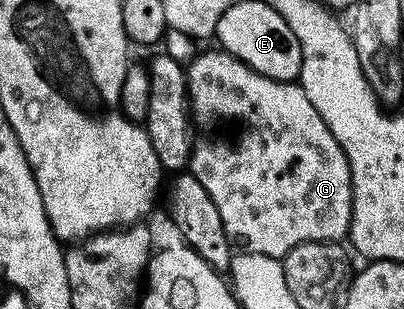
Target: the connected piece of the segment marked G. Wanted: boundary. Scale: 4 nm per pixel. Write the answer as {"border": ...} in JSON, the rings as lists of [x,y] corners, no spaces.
{"border":[[[224,50],[217,52],[198,51],[187,64],[187,83],[189,85],[189,107],[192,115],[197,116],[205,124],[234,124],[237,127],[237,137],[228,140],[225,136],[209,136],[206,140],[194,139],[189,153],[188,171],[199,180],[200,185],[207,190],[211,200],[215,202],[216,209],[222,218],[223,230],[229,236],[230,241],[238,249],[264,256],[284,258],[295,246],[305,244],[309,240],[323,240],[337,242],[349,235],[349,223],[353,213],[353,183],[351,182],[351,170],[339,142],[335,142],[335,134],[327,130],[323,118],[319,118],[319,110],[311,106],[311,98],[301,89],[300,83],[286,82],[284,80],[272,80],[255,70],[251,70],[241,60],[235,59],[232,54]]]}

